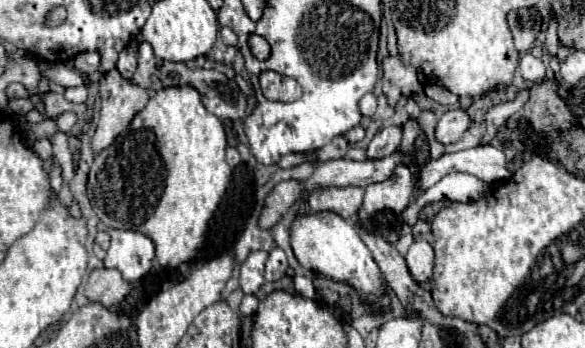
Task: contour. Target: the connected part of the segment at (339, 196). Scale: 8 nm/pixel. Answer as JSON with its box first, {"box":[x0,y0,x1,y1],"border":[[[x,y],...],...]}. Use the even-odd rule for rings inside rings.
{"box":[307,187,363,219],"border":[[[331,187],[325,191],[315,191],[307,197],[309,209],[313,213],[323,213],[323,211],[331,211],[341,215],[343,219],[351,219],[361,203],[363,203],[363,189],[361,187]]]}

